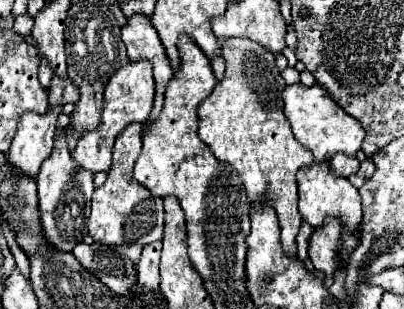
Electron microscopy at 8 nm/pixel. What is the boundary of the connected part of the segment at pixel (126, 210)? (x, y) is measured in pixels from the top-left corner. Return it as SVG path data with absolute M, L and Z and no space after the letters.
M133 122L125 128L113 146L113 164L107 172L107 180L103 186L95 188L89 216L89 236L97 244L105 246L123 246L123 244L139 244L147 246L163 236L163 204L161 198L149 194L145 186L141 186L133 178L133 164L142 150L142 124Z

